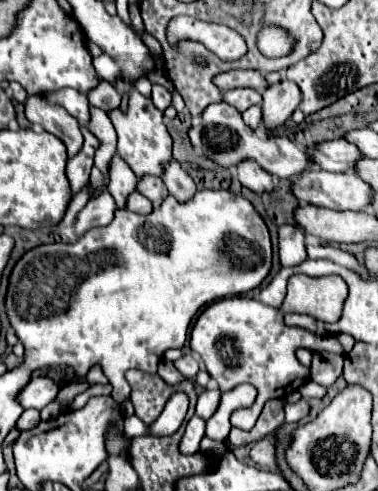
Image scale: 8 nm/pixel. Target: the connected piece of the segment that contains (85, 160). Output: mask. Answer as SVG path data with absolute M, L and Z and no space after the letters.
M85 126L81 130L85 136L85 144L79 150L79 154L67 162L67 178L69 178L69 186L71 186L71 196L75 196L77 192L81 192L85 188L89 172L93 168L93 154L99 146L99 140L91 132L87 132Z

